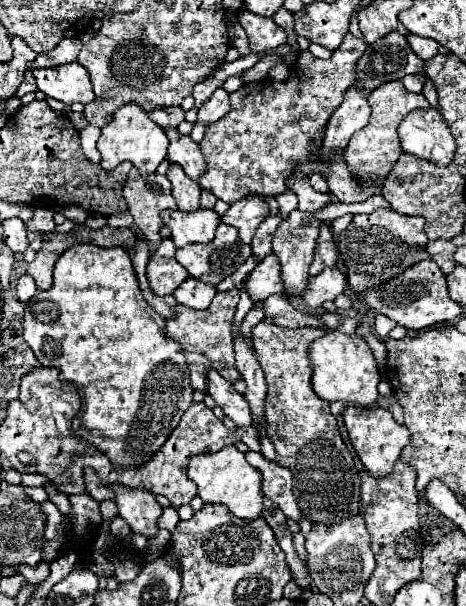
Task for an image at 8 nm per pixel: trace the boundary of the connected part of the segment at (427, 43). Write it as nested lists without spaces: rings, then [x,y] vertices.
[[[408,34],[408,42],[410,42],[412,50],[422,60],[430,60],[436,54],[448,54],[446,48],[442,48],[440,44],[436,44],[436,40],[430,40],[430,38],[420,38],[420,36],[414,36],[414,34]]]

